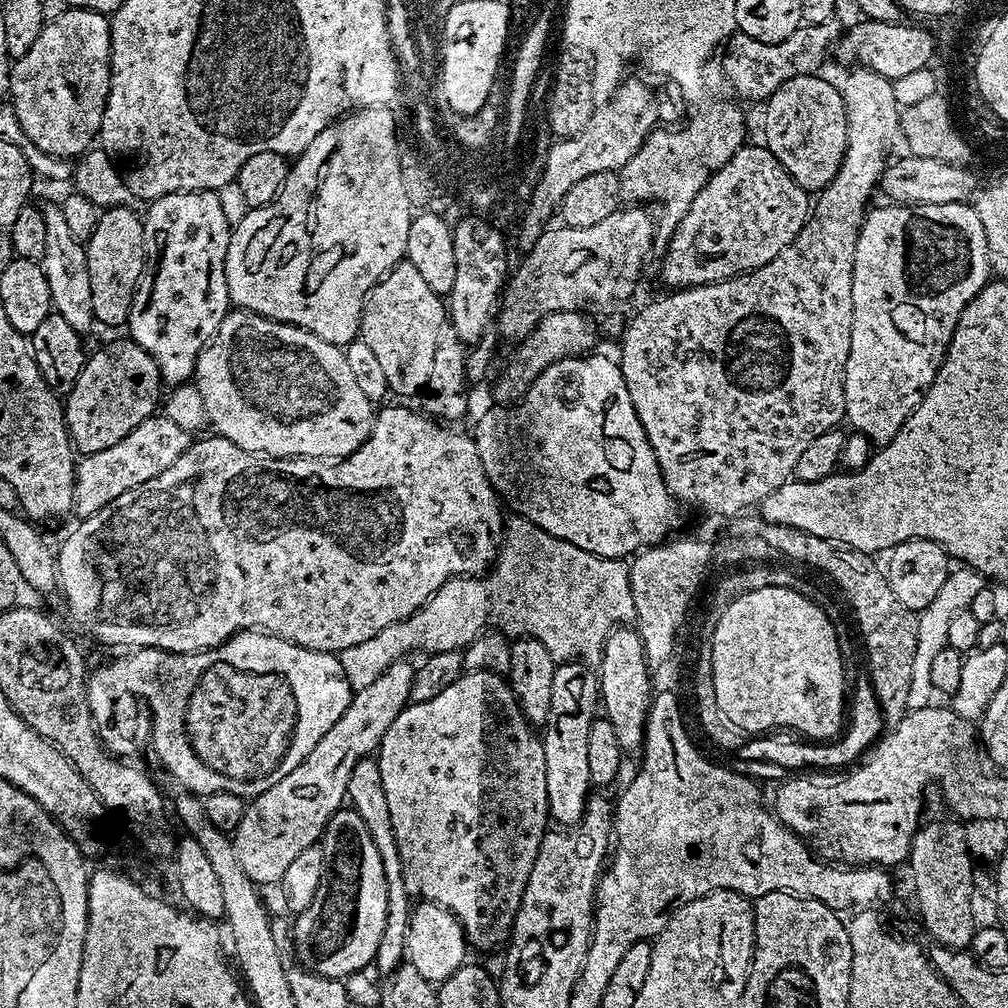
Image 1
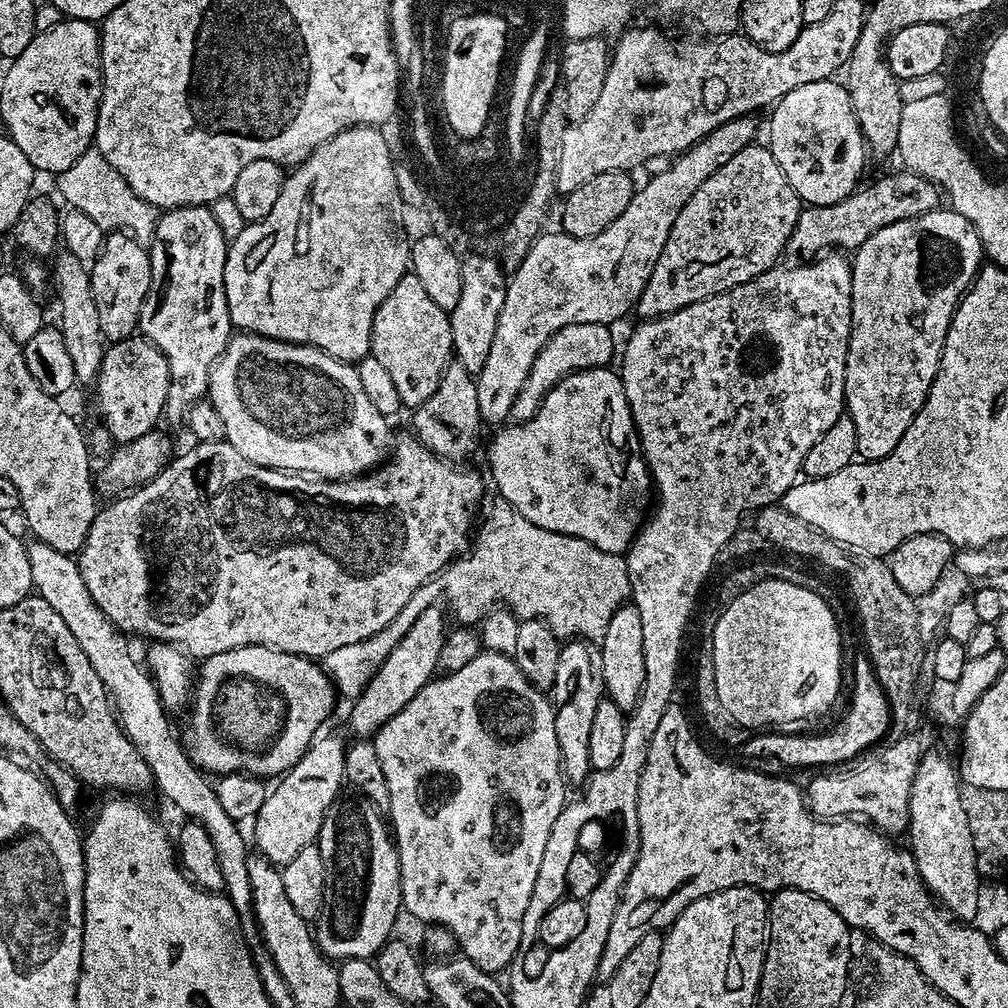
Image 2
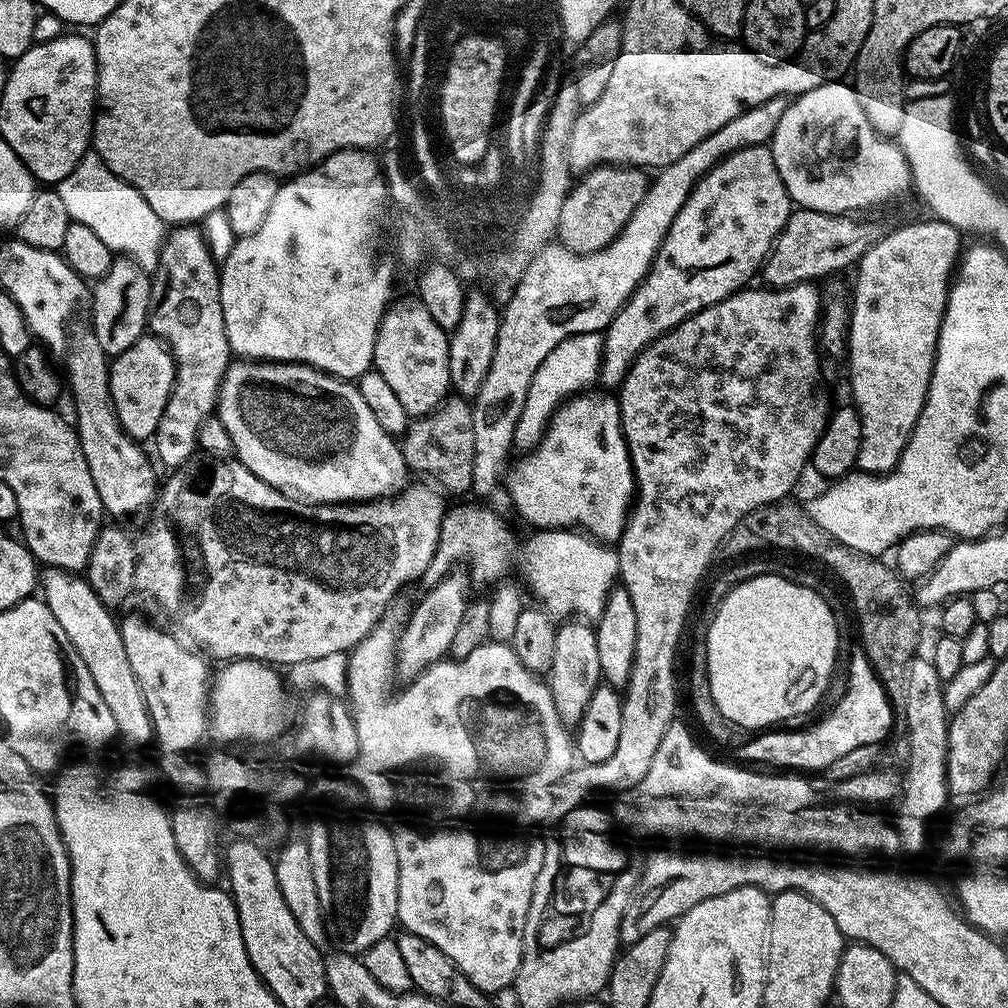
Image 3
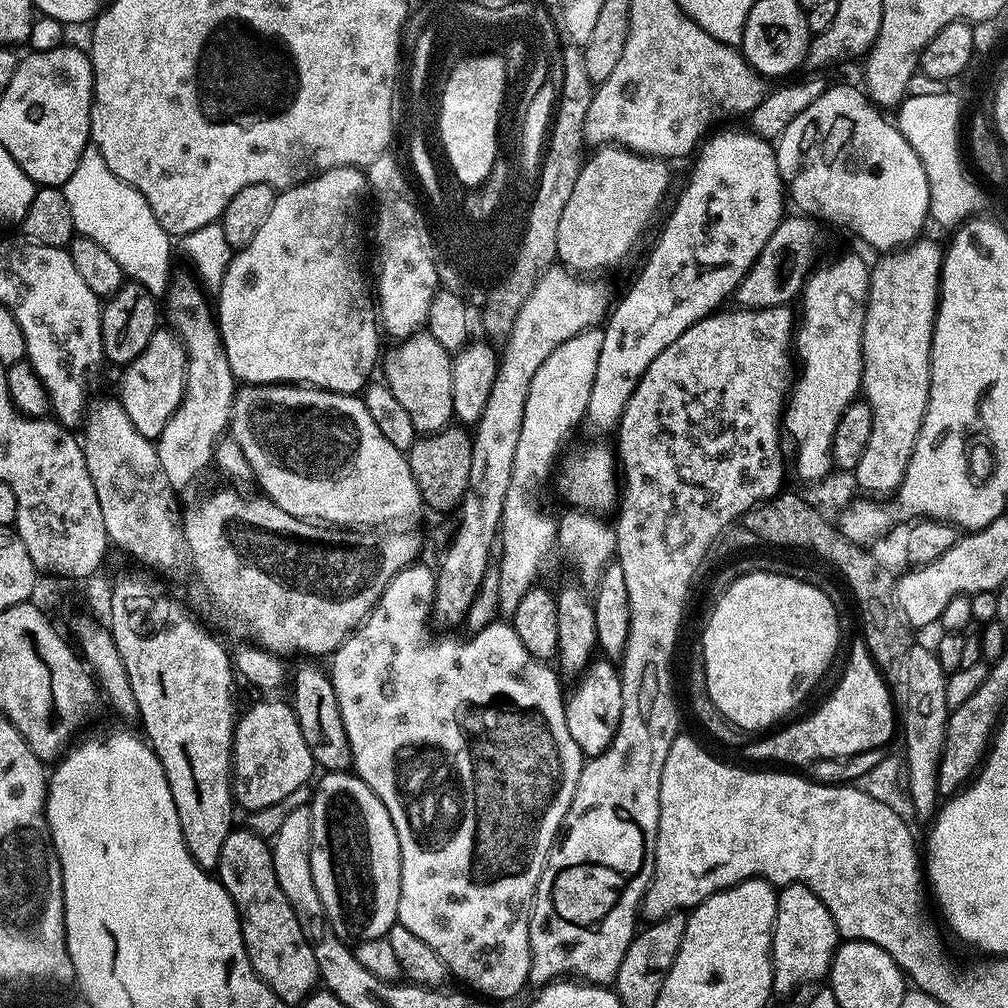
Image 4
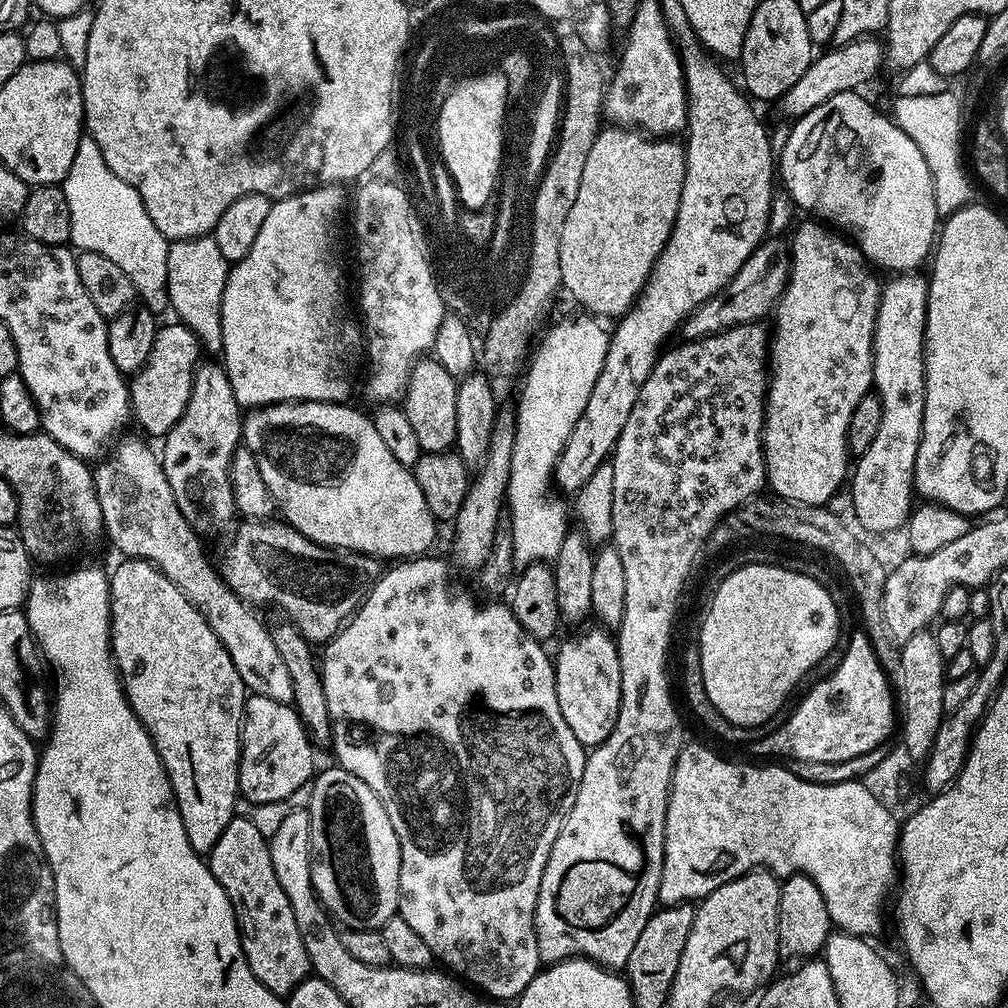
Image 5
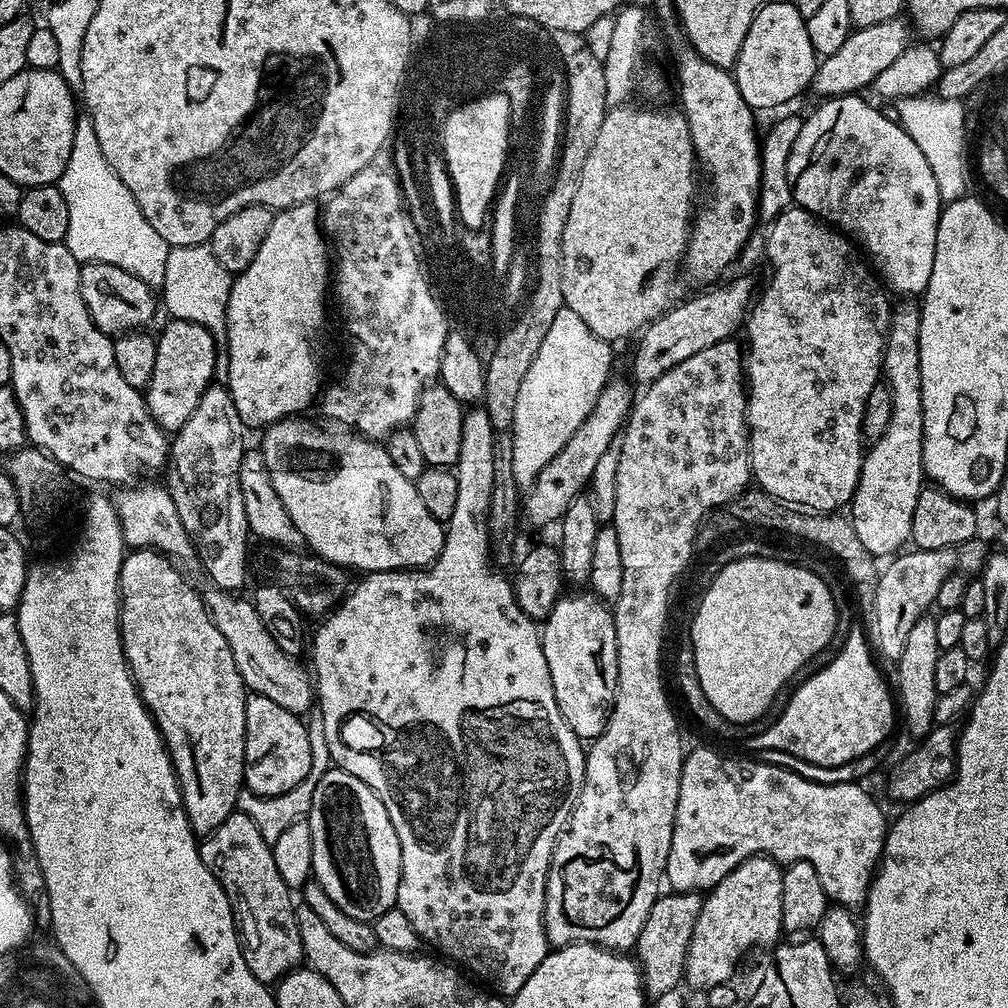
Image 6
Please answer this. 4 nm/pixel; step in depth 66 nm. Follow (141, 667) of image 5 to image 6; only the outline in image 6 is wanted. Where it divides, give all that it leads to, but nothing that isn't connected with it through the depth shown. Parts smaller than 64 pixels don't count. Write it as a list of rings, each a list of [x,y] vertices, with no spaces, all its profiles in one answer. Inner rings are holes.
[[[137,548],[129,551],[124,557],[120,571],[120,637],[124,647],[124,657],[129,670],[132,671],[132,680],[136,683],[142,702],[152,715],[156,729],[160,731],[160,737],[168,748],[168,757],[172,759],[172,765],[176,771],[176,785],[180,788],[186,818],[197,837],[203,838],[218,830],[218,826],[222,826],[222,822],[226,822],[226,818],[230,818],[230,814],[237,811],[239,794],[244,788],[244,735],[246,734],[246,698],[249,693],[242,682],[242,674],[238,674],[238,666],[234,666],[234,654],[230,654],[230,646],[226,646],[226,638],[222,638],[218,626],[214,626],[212,616],[204,606],[203,595],[199,591],[196,593],[192,589],[191,582],[183,575],[187,576],[163,552],[155,552],[153,548]]]

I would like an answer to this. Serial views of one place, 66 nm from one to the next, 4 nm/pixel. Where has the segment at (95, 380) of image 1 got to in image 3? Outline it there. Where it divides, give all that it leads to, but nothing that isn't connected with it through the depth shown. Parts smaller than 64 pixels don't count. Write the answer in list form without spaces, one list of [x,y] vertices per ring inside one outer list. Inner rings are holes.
[[[151,334],[140,336],[138,342],[130,346],[130,350],[114,357],[108,369],[108,377],[120,425],[132,435],[133,440],[151,441],[156,435],[162,410],[166,410],[166,402],[172,396],[172,387],[176,381],[176,362],[164,341]]]

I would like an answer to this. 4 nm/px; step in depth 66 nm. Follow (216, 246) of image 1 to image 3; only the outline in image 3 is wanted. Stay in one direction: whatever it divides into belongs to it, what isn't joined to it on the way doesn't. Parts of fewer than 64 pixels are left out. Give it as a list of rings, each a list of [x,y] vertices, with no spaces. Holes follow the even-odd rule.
[[[176,226],[165,235],[164,244],[160,247],[160,266],[156,269],[152,276],[152,305],[148,311],[148,328],[151,335],[164,341],[169,352],[172,353],[172,359],[176,362],[176,381],[172,387],[172,396],[166,402],[166,410],[162,410],[162,418],[158,422],[158,430],[154,437],[154,445],[156,444],[155,455],[160,455],[159,463],[165,464],[168,470],[180,470],[184,465],[193,459],[192,451],[197,451],[198,441],[200,438],[200,428],[207,422],[209,416],[217,411],[220,403],[220,387],[224,381],[224,375],[228,369],[230,361],[233,359],[234,353],[230,342],[226,338],[226,326],[222,318],[222,294],[220,293],[220,268],[218,261],[212,256],[211,250],[208,248],[208,243],[205,240],[205,233],[198,230],[196,226]]]

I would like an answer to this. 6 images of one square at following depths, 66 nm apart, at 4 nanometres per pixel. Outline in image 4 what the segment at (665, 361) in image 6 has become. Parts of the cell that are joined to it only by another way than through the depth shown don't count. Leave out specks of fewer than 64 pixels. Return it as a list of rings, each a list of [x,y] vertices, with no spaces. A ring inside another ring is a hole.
[[[807,214],[795,215],[785,215],[780,221],[778,230],[770,234],[770,242],[762,246],[762,254],[758,254],[758,258],[749,266],[747,274],[736,287],[734,300],[739,307],[773,308],[779,304],[791,305],[801,295],[804,282],[817,263],[816,243],[820,240],[821,225]]]

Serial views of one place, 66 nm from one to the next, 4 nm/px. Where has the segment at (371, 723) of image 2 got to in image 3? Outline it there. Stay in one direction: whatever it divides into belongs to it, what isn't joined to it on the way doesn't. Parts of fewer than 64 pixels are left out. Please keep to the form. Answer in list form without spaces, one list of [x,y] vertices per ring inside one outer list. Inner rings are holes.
[[[460,566],[445,571],[443,578],[435,581],[431,587],[417,602],[410,620],[405,621],[396,643],[396,676],[404,679],[404,682],[415,680],[430,665],[437,664],[451,653],[458,622],[462,622],[462,614],[466,614],[474,596],[471,575]]]

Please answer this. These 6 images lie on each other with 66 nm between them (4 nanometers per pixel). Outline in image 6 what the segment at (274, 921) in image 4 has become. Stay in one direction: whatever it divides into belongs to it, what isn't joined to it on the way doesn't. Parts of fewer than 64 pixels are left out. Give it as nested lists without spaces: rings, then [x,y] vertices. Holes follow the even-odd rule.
[[[234,811],[218,830],[199,841],[202,862],[222,886],[236,917],[236,926],[250,974],[258,982],[275,985],[289,972],[295,972],[304,960],[302,934],[296,921],[297,905],[292,904],[290,886],[282,882],[274,866],[271,843],[263,840],[254,822],[240,811]]]

